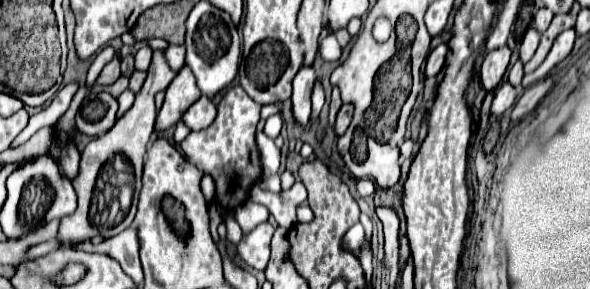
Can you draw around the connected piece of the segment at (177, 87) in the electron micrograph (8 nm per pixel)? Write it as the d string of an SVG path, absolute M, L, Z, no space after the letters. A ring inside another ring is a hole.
M185 66L169 84L167 92L165 92L165 102L157 114L157 122L155 122L155 132L165 132L169 128L173 128L181 116L185 114L185 110L197 102L201 96L197 84L195 84L195 76L193 72L189 72L189 68Z

